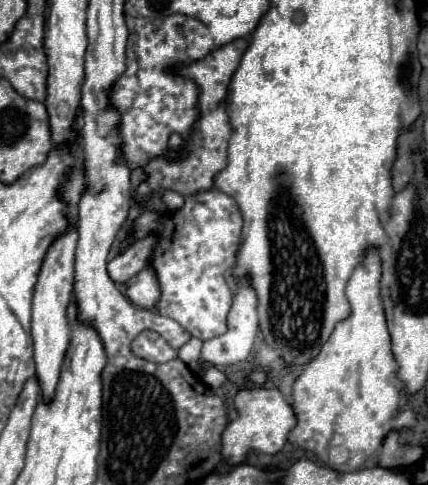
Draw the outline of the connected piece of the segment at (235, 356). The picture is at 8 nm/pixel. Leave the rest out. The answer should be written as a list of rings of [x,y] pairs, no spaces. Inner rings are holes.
[[[239,280],[239,292],[233,298],[233,306],[229,310],[227,316],[227,332],[213,338],[213,340],[205,340],[203,348],[201,348],[201,360],[207,362],[209,366],[231,366],[231,364],[239,364],[243,362],[255,342],[255,334],[259,330],[259,322],[257,322],[257,296],[249,284],[249,280]]]

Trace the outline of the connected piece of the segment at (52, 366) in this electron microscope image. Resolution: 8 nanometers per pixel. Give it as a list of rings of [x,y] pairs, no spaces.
[[[71,226],[63,236],[55,240],[55,244],[49,248],[45,262],[39,272],[39,280],[33,294],[33,318],[31,318],[31,336],[35,342],[35,368],[37,368],[37,380],[41,386],[41,398],[43,402],[51,402],[59,374],[61,364],[65,360],[65,352],[71,342],[71,326],[67,318],[67,306],[71,304],[71,292],[73,292],[73,264],[75,264],[75,240],[77,230]]]

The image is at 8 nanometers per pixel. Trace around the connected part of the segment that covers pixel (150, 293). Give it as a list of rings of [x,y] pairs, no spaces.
[[[153,268],[141,270],[135,280],[127,286],[127,298],[141,308],[155,308],[159,300],[159,282]]]

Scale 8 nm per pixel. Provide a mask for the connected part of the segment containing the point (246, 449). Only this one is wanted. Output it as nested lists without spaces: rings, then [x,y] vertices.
[[[249,388],[241,390],[235,398],[235,406],[239,410],[239,418],[229,422],[223,430],[223,448],[221,456],[227,464],[239,466],[245,462],[249,452],[263,452],[263,454],[275,454],[283,448],[287,434],[297,424],[295,412],[287,398],[279,390],[267,390],[267,388]]]

